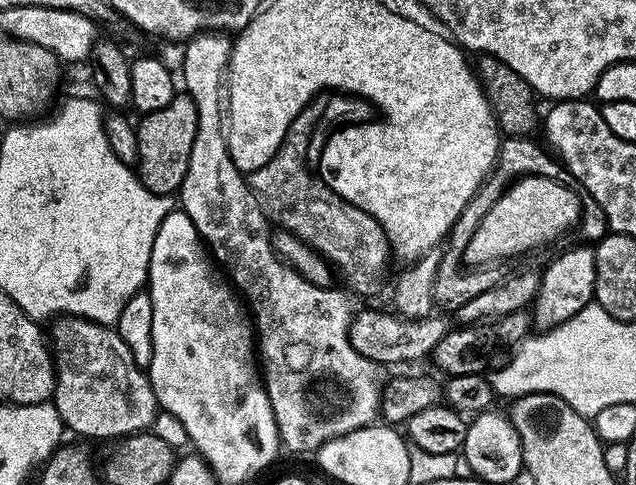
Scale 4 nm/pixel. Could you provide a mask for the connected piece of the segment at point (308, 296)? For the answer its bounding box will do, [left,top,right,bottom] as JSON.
[179,31,383,453]

